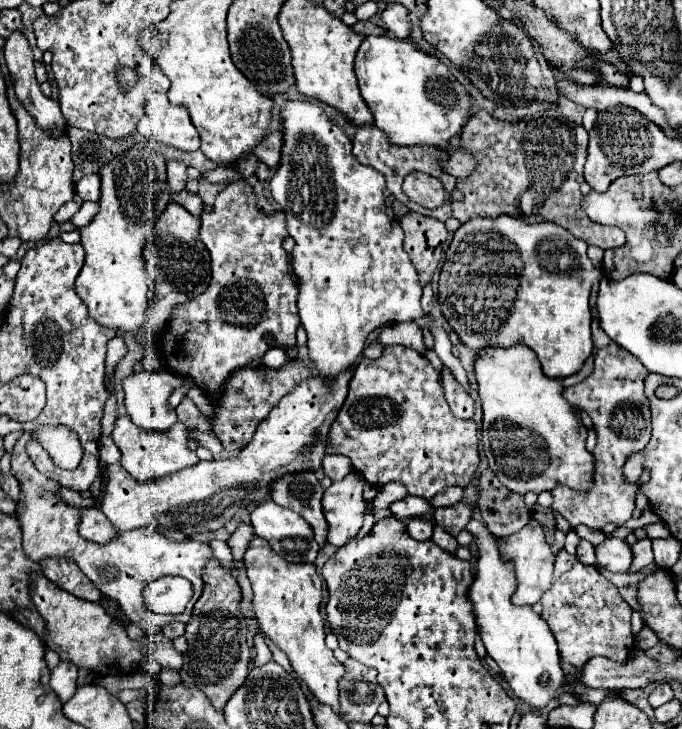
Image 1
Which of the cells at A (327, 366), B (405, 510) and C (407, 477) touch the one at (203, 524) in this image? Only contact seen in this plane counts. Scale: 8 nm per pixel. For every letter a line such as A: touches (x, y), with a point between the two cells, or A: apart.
A: touches (333, 381)
B: apart
C: touches (333, 423)

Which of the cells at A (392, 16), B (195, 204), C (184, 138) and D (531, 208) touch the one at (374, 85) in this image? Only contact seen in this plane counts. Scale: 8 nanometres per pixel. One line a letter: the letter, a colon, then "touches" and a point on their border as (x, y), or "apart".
A: touches (396, 39)
B: apart
C: apart
D: touches (463, 127)

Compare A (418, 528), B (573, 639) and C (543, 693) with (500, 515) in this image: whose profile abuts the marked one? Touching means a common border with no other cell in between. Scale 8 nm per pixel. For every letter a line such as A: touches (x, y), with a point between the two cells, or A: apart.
A: apart
B: apart
C: touches (491, 532)

